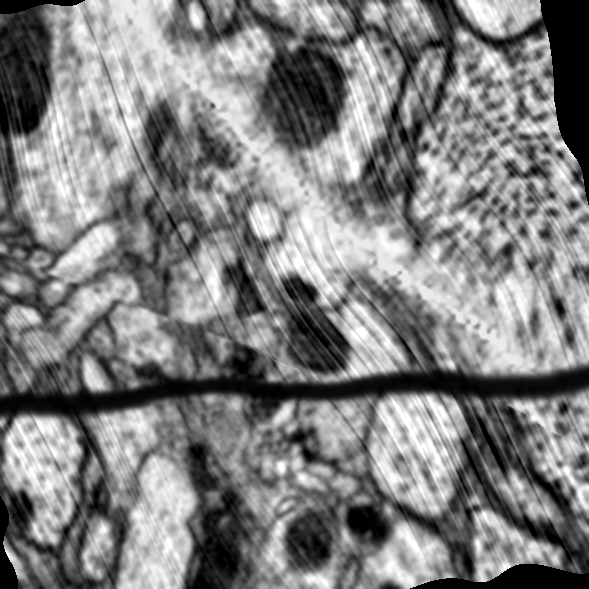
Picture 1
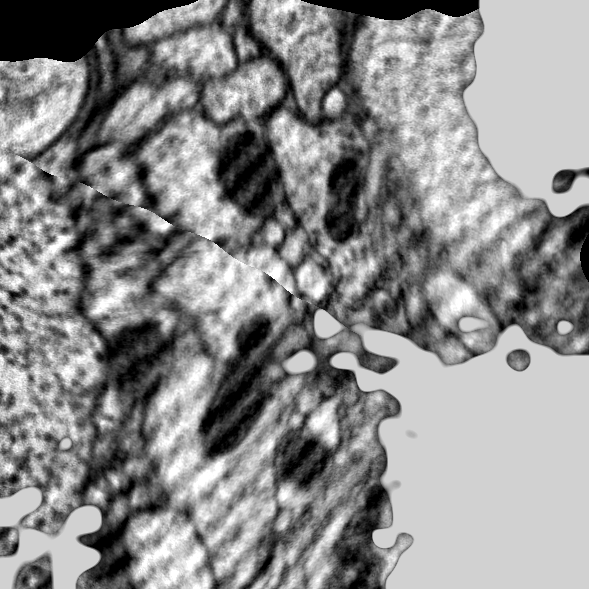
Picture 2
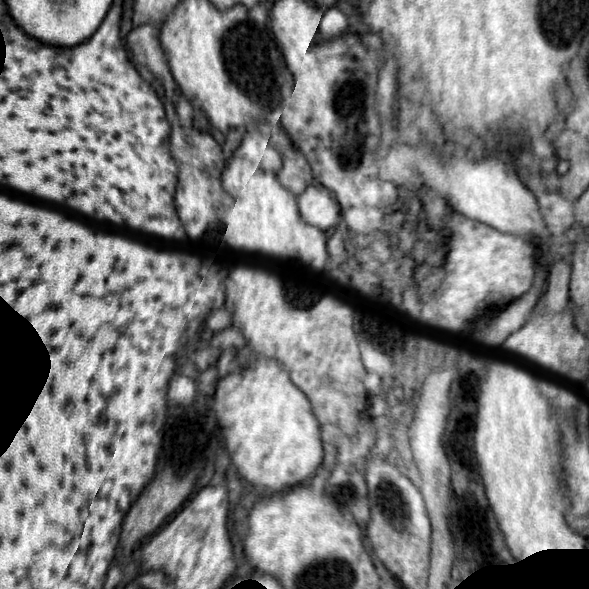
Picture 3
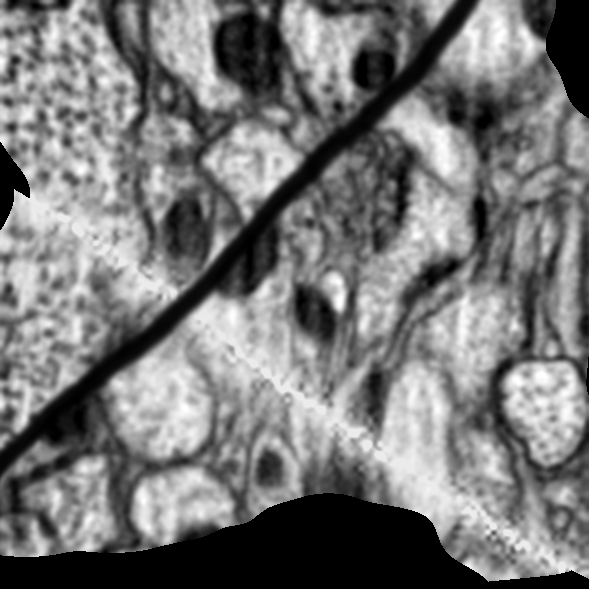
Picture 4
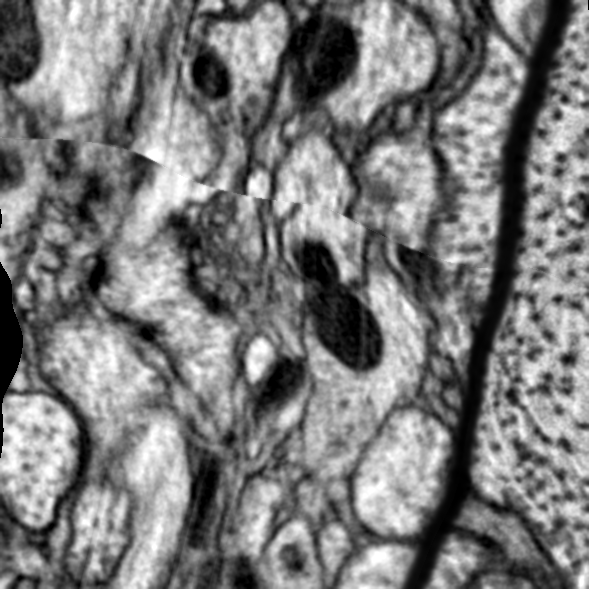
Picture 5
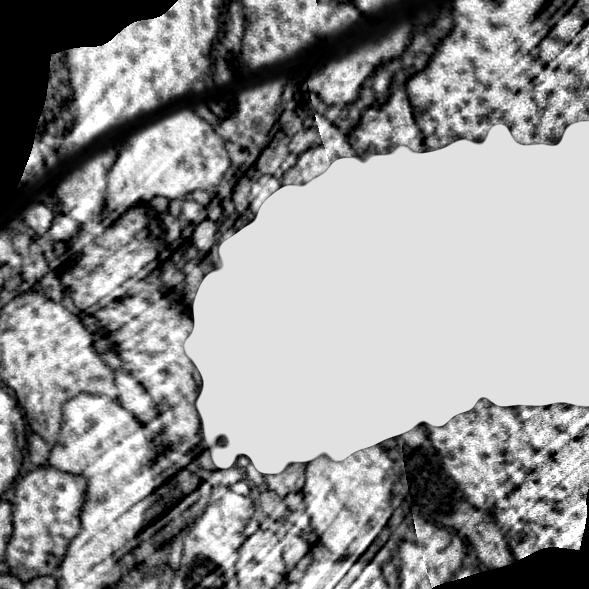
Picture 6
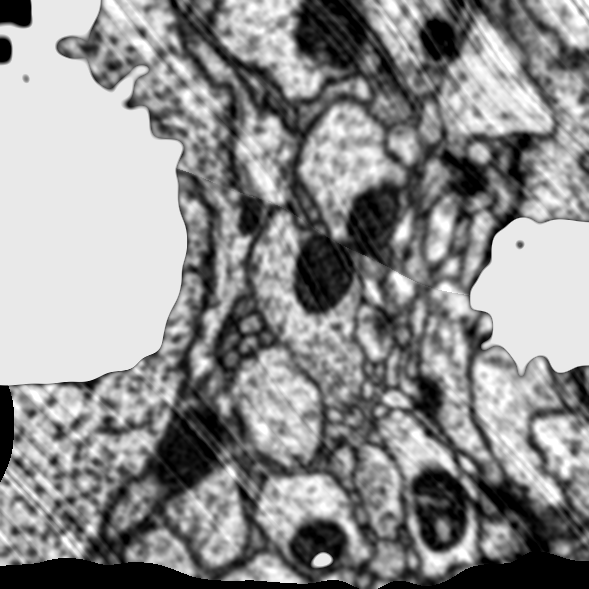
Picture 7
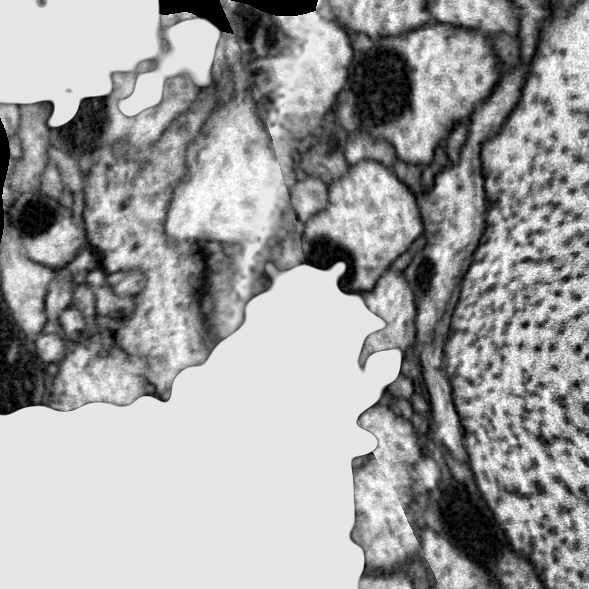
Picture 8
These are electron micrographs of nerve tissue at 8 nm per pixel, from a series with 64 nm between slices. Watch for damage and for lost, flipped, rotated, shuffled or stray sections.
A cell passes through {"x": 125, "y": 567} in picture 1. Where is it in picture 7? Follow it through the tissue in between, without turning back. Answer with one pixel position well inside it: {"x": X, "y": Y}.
{"x": 511, "y": 377}

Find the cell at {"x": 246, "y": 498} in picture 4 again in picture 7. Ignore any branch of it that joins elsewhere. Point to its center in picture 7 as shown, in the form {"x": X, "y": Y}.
{"x": 378, "y": 481}

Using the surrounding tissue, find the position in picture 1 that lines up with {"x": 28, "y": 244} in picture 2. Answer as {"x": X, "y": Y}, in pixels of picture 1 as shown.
{"x": 457, "y": 148}

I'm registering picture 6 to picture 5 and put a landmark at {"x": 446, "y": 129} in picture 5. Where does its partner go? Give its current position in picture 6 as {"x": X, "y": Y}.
{"x": 421, "y": 100}

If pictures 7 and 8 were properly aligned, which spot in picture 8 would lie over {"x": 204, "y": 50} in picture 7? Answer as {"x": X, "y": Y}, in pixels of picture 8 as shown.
{"x": 503, "y": 100}

